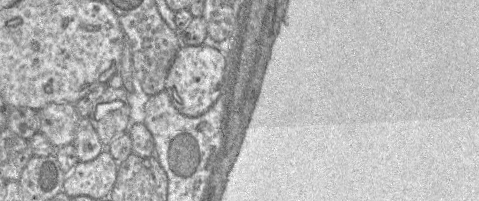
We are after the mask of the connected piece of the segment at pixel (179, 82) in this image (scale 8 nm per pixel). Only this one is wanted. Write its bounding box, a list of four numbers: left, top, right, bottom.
[165,45,226,117]

